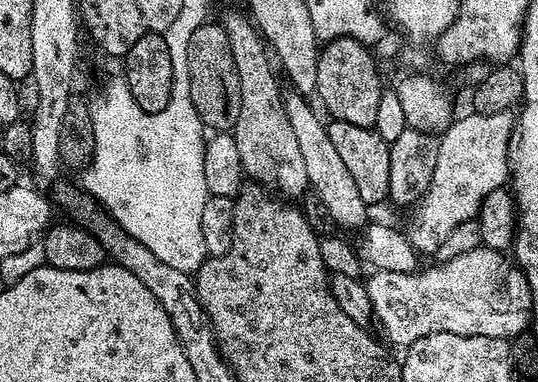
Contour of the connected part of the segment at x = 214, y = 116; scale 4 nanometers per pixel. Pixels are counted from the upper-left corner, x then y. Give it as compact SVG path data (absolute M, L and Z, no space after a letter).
M209 22L198 26L190 37L190 50L186 55L190 66L190 98L201 124L213 133L232 132L238 122L238 106L242 106L242 98L234 54L230 54L230 38L223 23Z

